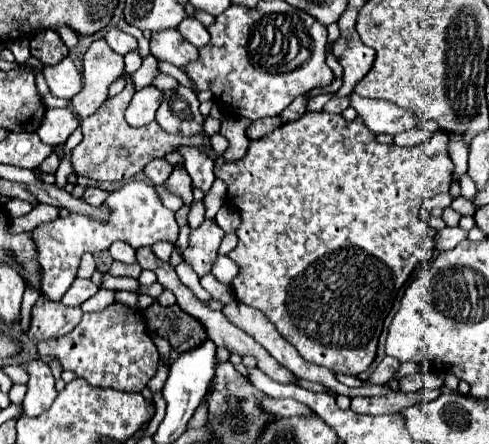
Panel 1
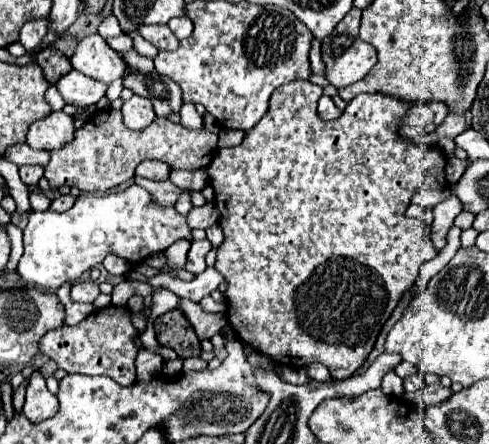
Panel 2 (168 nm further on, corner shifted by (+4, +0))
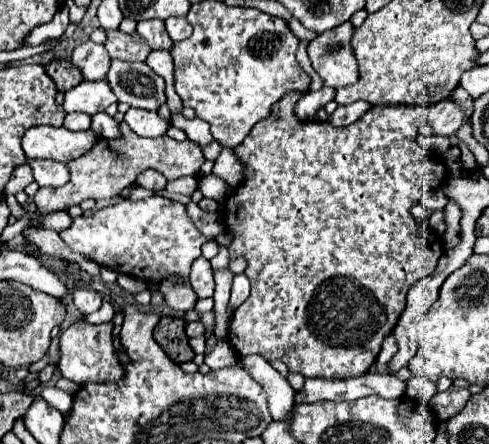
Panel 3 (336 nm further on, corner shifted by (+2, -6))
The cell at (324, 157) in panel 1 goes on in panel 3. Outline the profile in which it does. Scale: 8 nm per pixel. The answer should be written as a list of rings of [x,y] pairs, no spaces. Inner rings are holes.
[[[297,92],[293,96],[285,96],[277,108],[273,108],[273,116],[265,120],[265,124],[257,124],[253,132],[245,138],[245,144],[241,148],[235,148],[237,158],[245,164],[245,180],[239,184],[235,192],[225,200],[223,220],[227,228],[233,232],[233,242],[229,246],[231,260],[245,258],[249,262],[245,276],[251,280],[251,296],[233,312],[231,328],[229,328],[229,342],[235,346],[239,356],[249,354],[261,354],[265,360],[281,360],[287,364],[289,372],[299,372],[305,378],[345,378],[345,376],[359,376],[365,374],[375,358],[381,352],[383,340],[393,332],[397,326],[397,320],[401,312],[405,310],[405,296],[409,288],[429,276],[439,256],[443,254],[443,248],[439,250],[431,248],[411,216],[411,208],[423,198],[425,188],[429,188],[429,176],[433,172],[441,172],[441,184],[447,180],[447,170],[443,164],[437,164],[431,156],[425,154],[425,150],[417,144],[415,136],[421,128],[421,124],[427,120],[427,108],[421,106],[373,106],[361,120],[353,122],[345,128],[335,128],[329,122],[301,122],[293,114],[293,106],[297,102]]]

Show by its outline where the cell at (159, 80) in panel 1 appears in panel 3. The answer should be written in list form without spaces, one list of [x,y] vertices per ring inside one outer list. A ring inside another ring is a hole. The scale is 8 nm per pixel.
[[[105,30],[105,34],[107,34],[105,48],[111,58],[127,62],[145,62],[145,58],[151,52],[149,44],[145,44],[145,40],[141,40],[137,32],[125,34],[121,30]]]

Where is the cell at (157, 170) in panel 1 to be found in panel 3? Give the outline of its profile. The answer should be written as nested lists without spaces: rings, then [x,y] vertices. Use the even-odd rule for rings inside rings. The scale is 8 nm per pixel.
[[[145,170],[143,174],[139,174],[139,176],[137,176],[137,184],[139,184],[139,186],[143,186],[143,188],[147,188],[147,190],[155,190],[155,192],[159,192],[159,190],[163,190],[163,188],[165,188],[167,180],[165,180],[165,176],[161,176],[159,172]]]

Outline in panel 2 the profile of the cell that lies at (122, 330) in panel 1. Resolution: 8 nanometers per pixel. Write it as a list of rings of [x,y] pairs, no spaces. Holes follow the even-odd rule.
[[[107,306],[103,310],[93,310],[75,326],[47,332],[39,342],[39,352],[53,358],[57,366],[69,374],[101,374],[113,378],[121,386],[131,386],[135,384],[135,358],[139,352],[135,346],[137,336],[139,332],[131,322],[131,310],[125,306]]]

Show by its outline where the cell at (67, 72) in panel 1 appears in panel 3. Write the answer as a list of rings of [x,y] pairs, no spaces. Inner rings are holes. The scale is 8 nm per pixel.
[[[107,80],[97,82],[81,82],[79,86],[65,92],[63,108],[65,112],[85,112],[85,114],[97,114],[105,112],[107,106],[117,104],[117,96],[111,92]]]

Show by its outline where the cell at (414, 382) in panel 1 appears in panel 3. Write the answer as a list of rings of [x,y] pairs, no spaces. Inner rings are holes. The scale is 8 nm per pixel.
[[[411,378],[409,382],[407,382],[407,396],[409,398],[417,398],[417,400],[421,400],[421,402],[425,402],[425,404],[429,404],[429,400],[435,396],[435,382],[431,382],[431,380],[425,380],[425,378]]]

